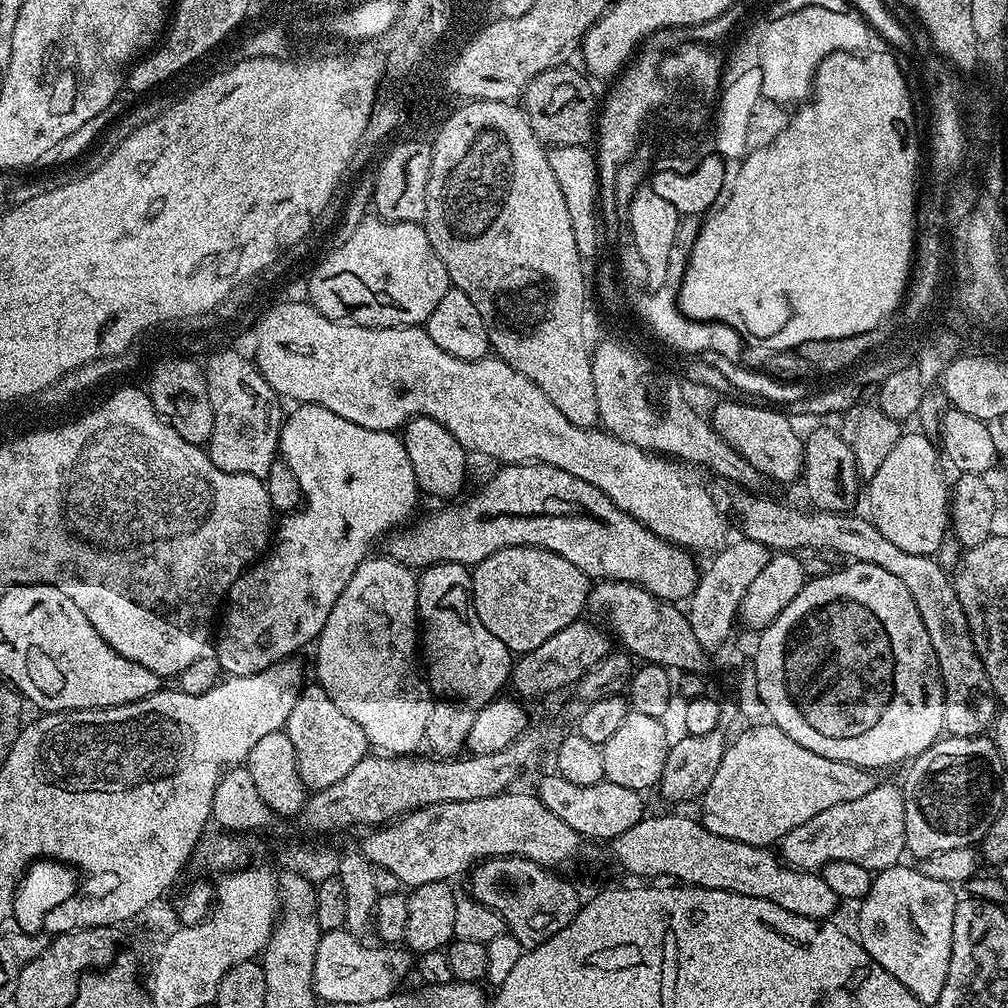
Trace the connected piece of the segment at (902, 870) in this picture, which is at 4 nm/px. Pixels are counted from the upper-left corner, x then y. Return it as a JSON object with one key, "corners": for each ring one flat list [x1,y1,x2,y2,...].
{"corners":[[905,863,886,867,875,873,870,890,859,901,857,939,868,954,887,973,897,978,925,1006,934,1006,941,997,949,974,950,954,953,948,953,920,958,894,953,885,935,881,922,874,917,867]]}

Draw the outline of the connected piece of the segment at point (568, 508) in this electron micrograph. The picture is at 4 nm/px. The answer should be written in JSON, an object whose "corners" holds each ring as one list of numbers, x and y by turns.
{"corners":[[506,464,497,467,497,472,469,498,468,504,448,508,428,516,417,528,404,526,387,537,387,555,413,570,423,570,430,564,462,564,475,566,490,554,503,548,545,548,566,562,574,562,593,581,621,580,639,584,660,600,669,602,687,601,700,580,693,553,680,548,669,540,658,538,646,526,639,524,629,512,624,512,598,486,566,474,549,464]]}

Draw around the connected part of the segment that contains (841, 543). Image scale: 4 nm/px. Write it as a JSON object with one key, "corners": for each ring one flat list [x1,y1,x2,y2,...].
{"corners":[[764,494,744,496,736,502,736,516,744,523,743,535,754,543,763,544,765,548,777,553,795,553,800,550,796,548,825,548,828,552,849,556,849,561,873,564,882,566,882,570,890,570,890,574,894,574,894,578,898,578,898,582,902,582,906,590,910,590,910,598,914,598,914,606,918,606,922,614,922,626,926,626,926,634,930,634,930,646,934,646,934,658,938,662,940,680,944,684,944,732,949,736,982,736,991,729,998,715,998,701,990,686,986,666,982,666,982,658,978,658,978,650,972,641,966,614,962,614,962,602,958,602,953,577,936,556,906,554,906,550,894,546,894,542,890,542,890,538,886,538,886,534,882,534,882,530,878,530,871,519,864,517,863,520,852,512,803,512,800,508,790,508,776,500,767,500,767,495]]}

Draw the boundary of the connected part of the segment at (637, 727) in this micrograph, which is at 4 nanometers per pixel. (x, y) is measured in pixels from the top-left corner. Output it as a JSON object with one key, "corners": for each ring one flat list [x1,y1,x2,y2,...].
{"corners":[[629,710,617,732,610,737,610,742,602,745,604,779,641,794,647,793,647,788,655,789,662,778,662,766,666,766,666,754,670,747,668,728,664,723,661,718,650,718,650,714]]}

